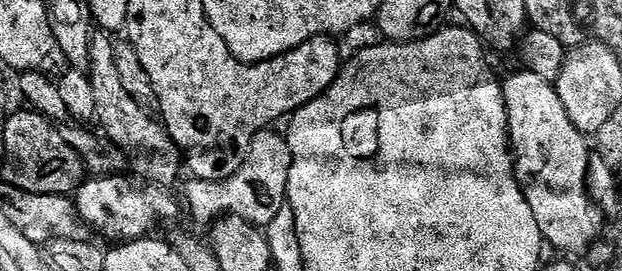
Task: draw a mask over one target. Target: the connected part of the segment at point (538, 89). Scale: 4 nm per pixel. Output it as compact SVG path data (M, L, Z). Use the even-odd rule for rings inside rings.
M521 69L510 75L502 83L502 92L506 101L506 112L510 118L510 141L514 156L514 173L518 183L526 194L528 205L532 205L532 217L536 217L536 225L540 225L543 240L551 242L557 252L583 251L589 252L594 244L603 238L602 211L590 199L586 190L586 178L590 168L592 148L591 140L582 134L580 129L568 117L568 109L564 109L564 101L560 101L558 88L553 83L544 81L544 77L536 77L529 69Z

